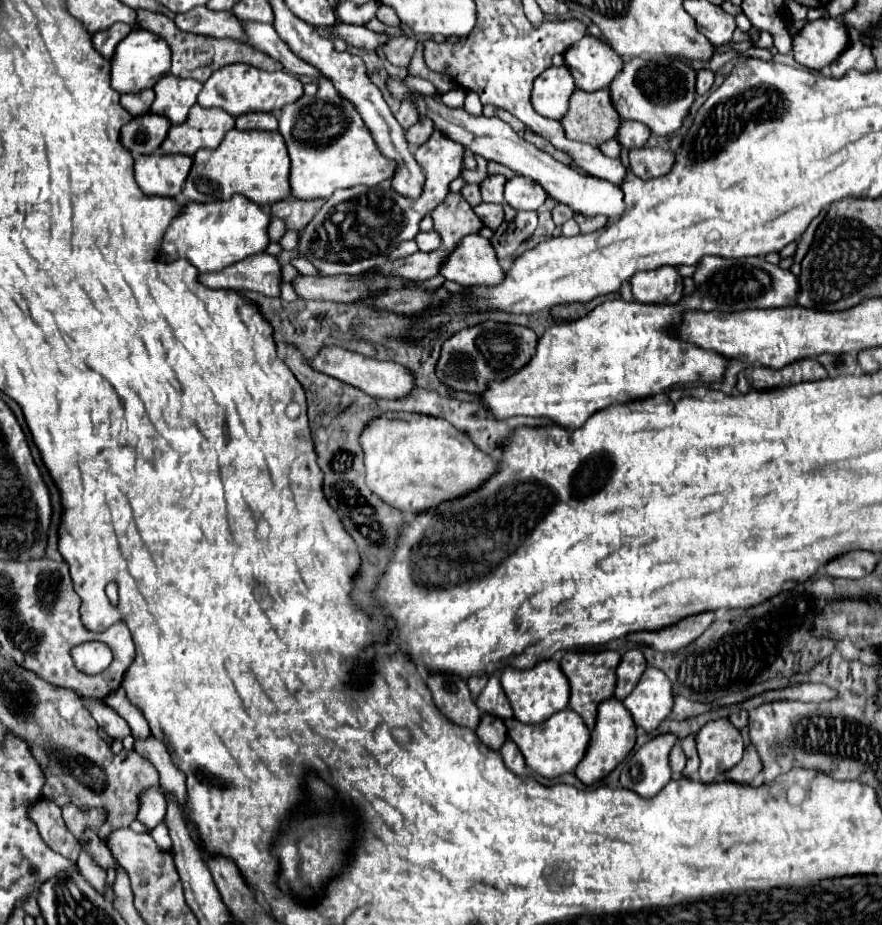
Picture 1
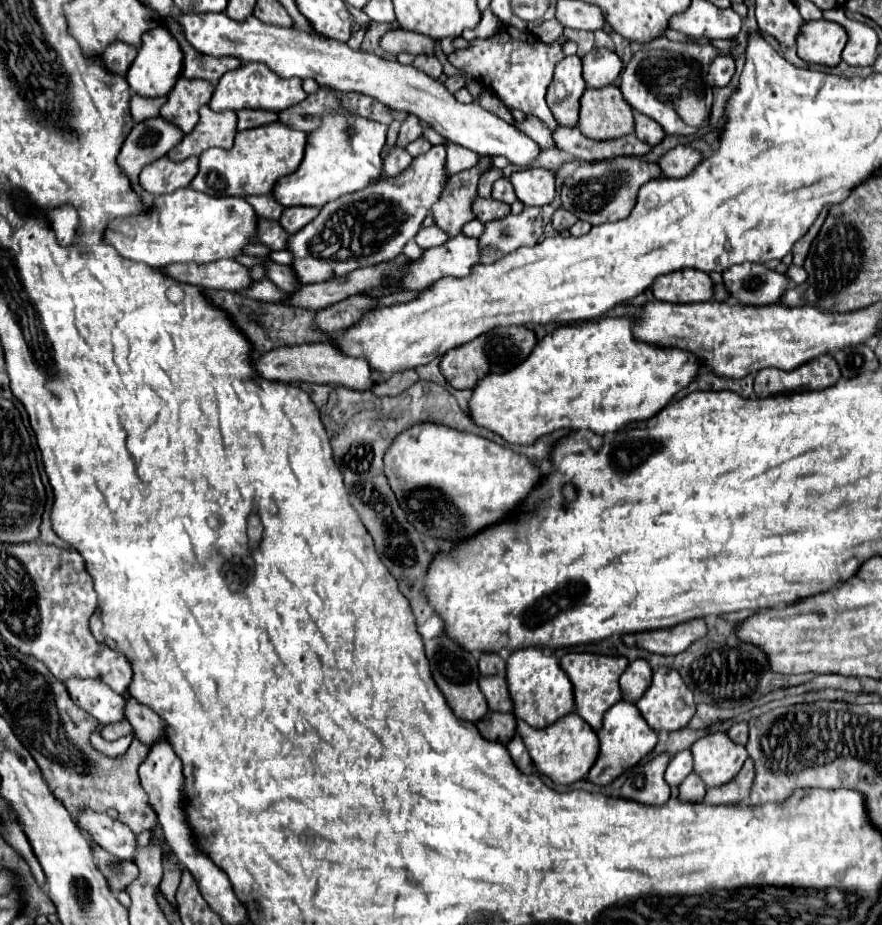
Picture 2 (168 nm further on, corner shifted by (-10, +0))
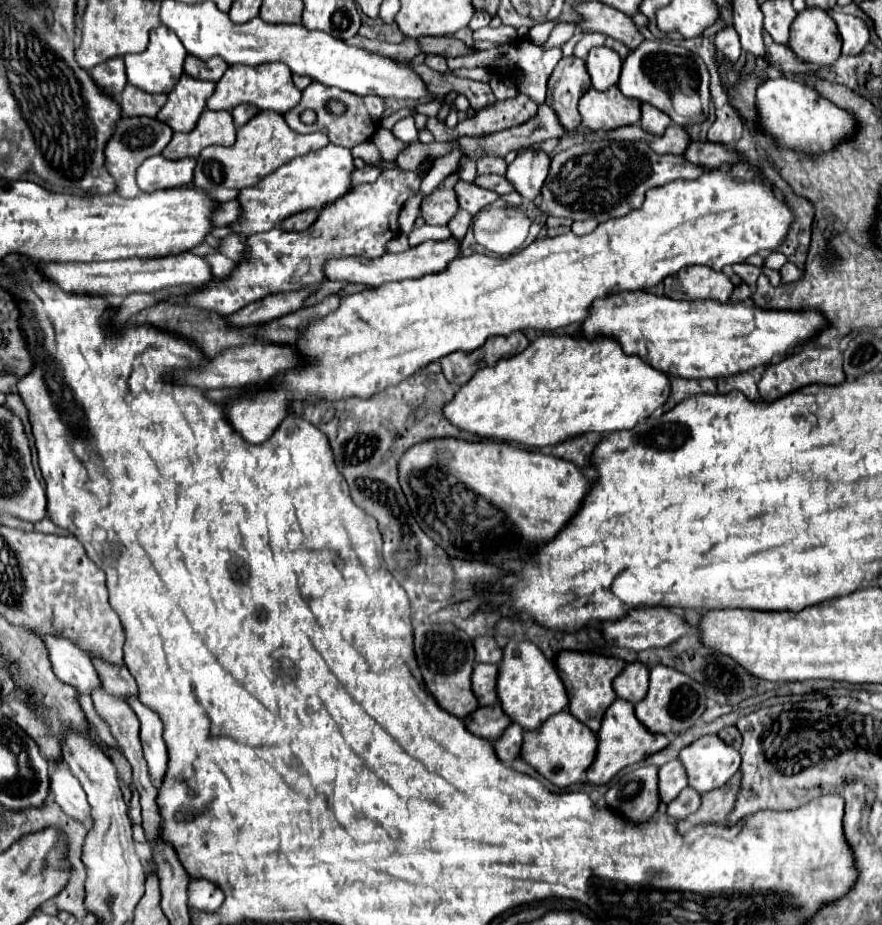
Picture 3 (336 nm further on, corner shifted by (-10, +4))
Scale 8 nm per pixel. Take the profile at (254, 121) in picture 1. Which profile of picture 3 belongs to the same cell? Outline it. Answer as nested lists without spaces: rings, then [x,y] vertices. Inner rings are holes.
[[[238,105],[236,109],[232,109],[232,119],[238,127],[242,127],[246,121],[250,121],[250,117],[256,115],[258,109],[254,109],[254,105]]]

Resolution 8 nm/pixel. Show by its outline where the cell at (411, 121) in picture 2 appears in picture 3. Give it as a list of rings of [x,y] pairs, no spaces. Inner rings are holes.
[[[366,165],[364,169],[354,169],[352,171],[350,189],[354,189],[358,183],[372,183],[380,173],[382,173],[382,169],[380,167],[372,167],[372,165]]]

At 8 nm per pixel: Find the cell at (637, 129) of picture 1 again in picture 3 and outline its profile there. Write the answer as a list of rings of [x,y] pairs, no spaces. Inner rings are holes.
[[[642,103],[642,129],[646,133],[654,133],[654,135],[664,133],[670,123],[672,123],[672,119],[666,113],[662,113],[660,109],[656,109],[650,103]]]

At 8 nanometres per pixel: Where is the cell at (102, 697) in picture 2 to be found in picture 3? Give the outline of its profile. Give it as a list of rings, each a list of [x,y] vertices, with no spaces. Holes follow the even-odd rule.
[[[42,635],[42,641],[50,653],[52,669],[60,681],[88,695],[92,689],[102,687],[98,681],[98,673],[94,673],[94,665],[90,665],[90,657],[86,657],[80,647],[56,635]]]

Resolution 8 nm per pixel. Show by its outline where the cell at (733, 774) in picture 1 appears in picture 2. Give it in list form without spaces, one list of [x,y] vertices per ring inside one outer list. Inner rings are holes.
[[[746,759],[740,773],[726,785],[720,787],[708,787],[704,803],[710,805],[730,805],[730,803],[742,803],[750,795],[750,787],[754,783],[754,761]]]

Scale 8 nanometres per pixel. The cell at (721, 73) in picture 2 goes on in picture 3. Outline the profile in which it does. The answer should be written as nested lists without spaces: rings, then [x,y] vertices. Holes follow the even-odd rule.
[[[724,27],[716,33],[714,37],[714,45],[718,49],[718,53],[722,53],[728,61],[736,61],[742,47],[740,47],[740,39],[738,39],[738,33],[732,29],[732,27]]]

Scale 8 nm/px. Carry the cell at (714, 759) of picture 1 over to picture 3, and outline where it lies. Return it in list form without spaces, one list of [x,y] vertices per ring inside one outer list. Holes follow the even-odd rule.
[[[716,735],[690,743],[680,751],[678,759],[686,769],[688,787],[698,793],[722,787],[740,767],[740,753]]]

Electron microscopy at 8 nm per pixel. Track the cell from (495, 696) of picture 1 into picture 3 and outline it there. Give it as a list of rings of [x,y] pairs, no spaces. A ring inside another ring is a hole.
[[[476,663],[474,665],[472,691],[474,691],[480,707],[498,703],[498,697],[496,697],[496,675],[498,675],[498,665],[488,665],[488,663]]]

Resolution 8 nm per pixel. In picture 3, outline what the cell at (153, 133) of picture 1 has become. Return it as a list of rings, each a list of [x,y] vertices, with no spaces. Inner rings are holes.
[[[122,115],[116,121],[114,133],[112,133],[110,141],[106,143],[104,157],[106,157],[106,169],[112,175],[112,179],[116,183],[116,191],[122,193],[122,197],[136,197],[140,193],[140,189],[136,185],[136,169],[148,157],[160,155],[162,149],[170,143],[170,139],[172,139],[172,129],[168,125],[164,125],[162,121],[158,121],[158,119]]]

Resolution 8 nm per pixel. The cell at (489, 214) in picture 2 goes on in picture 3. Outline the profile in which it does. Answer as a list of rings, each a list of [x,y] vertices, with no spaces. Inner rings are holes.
[[[458,181],[454,189],[456,189],[456,195],[458,195],[460,209],[468,211],[470,215],[476,215],[482,207],[486,207],[492,201],[498,199],[498,193],[486,191],[482,187],[478,187],[474,183],[466,183],[466,181]]]

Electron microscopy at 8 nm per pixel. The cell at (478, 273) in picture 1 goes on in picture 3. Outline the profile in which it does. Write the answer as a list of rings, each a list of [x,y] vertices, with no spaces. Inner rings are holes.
[[[446,239],[446,241],[426,241],[418,247],[410,247],[408,251],[402,253],[384,253],[382,257],[376,259],[366,259],[366,257],[338,257],[330,259],[324,265],[324,275],[330,281],[346,281],[346,283],[362,283],[368,287],[378,287],[388,281],[404,281],[404,279],[418,279],[430,273],[438,273],[446,269],[450,259],[458,257],[458,243],[456,239]]]

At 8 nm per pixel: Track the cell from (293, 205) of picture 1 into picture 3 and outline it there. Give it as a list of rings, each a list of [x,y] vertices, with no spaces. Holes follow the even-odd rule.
[[[306,211],[306,213],[296,213],[294,217],[288,217],[286,221],[282,221],[282,229],[292,229],[292,231],[302,231],[302,229],[308,229],[314,221],[316,221],[318,213],[316,211]]]

